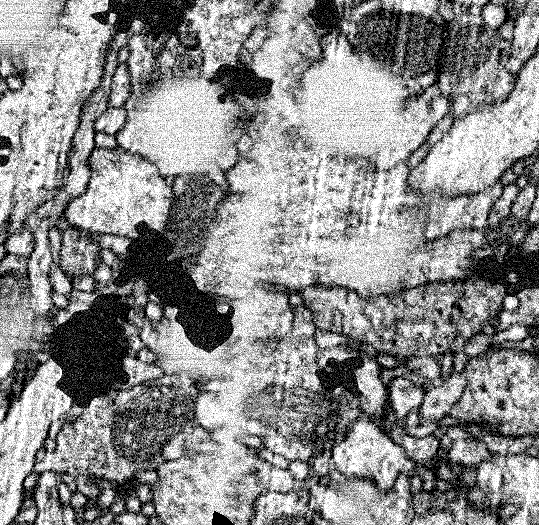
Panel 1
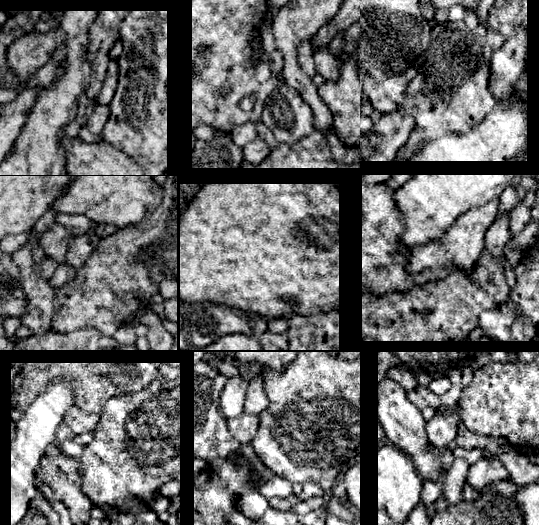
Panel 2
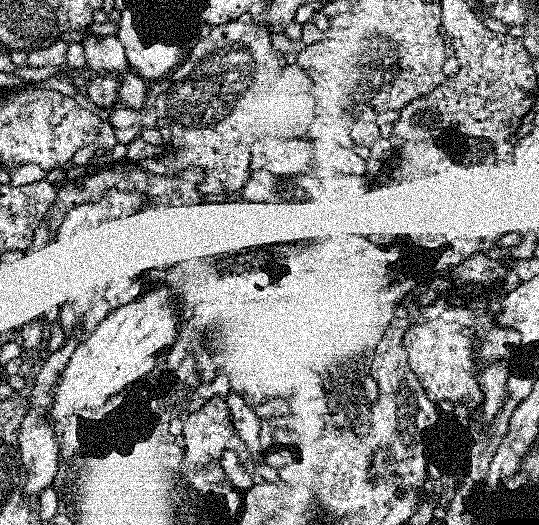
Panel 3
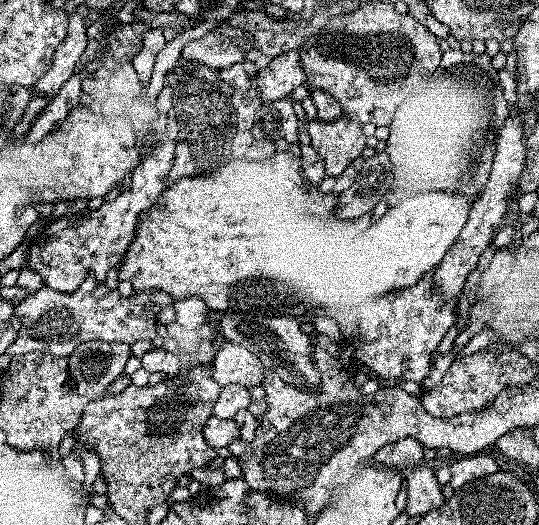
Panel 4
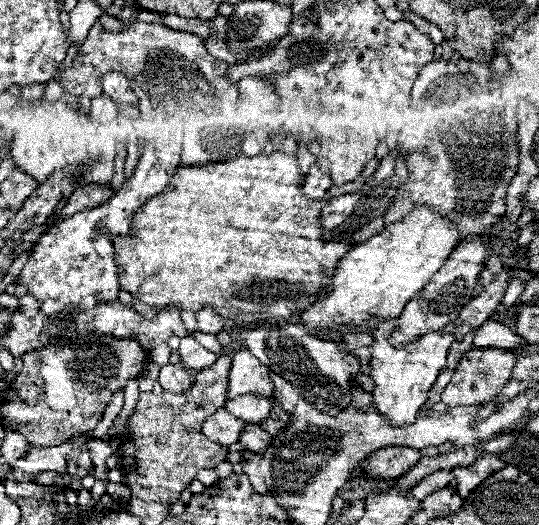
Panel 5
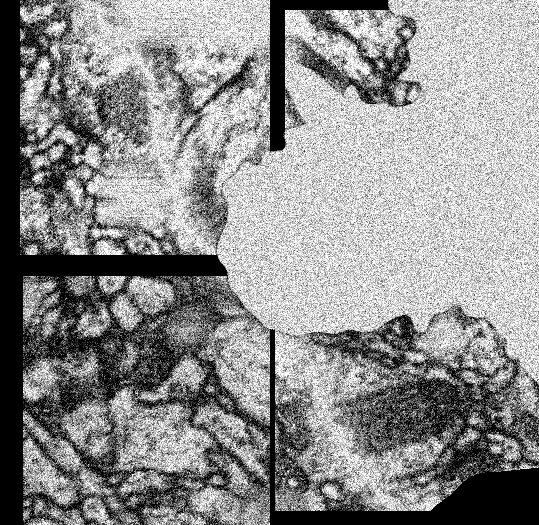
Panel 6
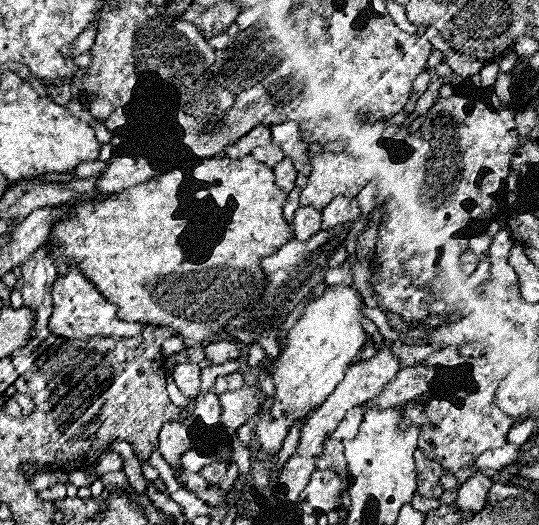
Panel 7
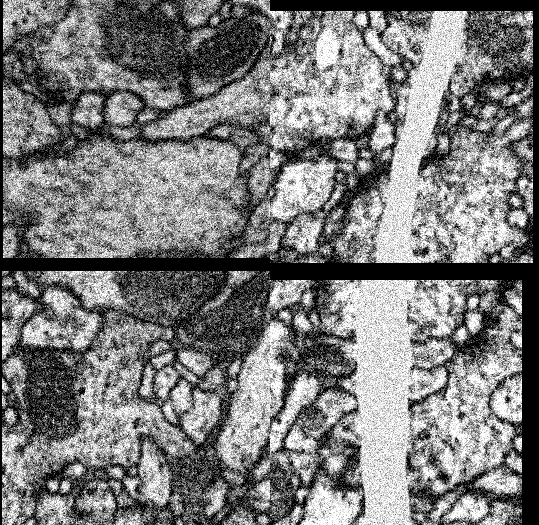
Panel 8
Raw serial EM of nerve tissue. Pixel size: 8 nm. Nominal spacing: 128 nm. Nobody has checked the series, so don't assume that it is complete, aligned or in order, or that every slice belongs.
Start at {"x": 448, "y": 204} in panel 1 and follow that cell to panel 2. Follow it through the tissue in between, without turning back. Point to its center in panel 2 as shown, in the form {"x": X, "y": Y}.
{"x": 460, "y": 248}

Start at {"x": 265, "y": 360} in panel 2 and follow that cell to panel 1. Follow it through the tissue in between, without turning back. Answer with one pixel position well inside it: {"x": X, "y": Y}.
{"x": 267, "y": 316}

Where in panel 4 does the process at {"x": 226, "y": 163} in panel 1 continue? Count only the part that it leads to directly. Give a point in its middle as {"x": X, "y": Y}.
{"x": 244, "y": 140}

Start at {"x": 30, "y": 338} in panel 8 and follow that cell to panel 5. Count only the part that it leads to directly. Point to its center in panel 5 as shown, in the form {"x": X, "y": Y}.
{"x": 73, "y": 267}

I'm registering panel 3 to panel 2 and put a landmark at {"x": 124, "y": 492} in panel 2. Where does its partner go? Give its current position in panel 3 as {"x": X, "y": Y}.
{"x": 407, "y": 6}

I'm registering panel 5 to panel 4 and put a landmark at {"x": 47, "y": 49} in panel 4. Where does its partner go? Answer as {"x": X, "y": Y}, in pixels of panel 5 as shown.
{"x": 37, "y": 49}

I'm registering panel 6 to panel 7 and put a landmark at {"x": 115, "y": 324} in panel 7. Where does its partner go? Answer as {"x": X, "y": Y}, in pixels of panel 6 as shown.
{"x": 182, "y": 110}

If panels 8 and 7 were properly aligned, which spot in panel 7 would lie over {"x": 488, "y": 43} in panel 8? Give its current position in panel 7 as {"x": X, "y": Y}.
{"x": 473, "y": 22}

